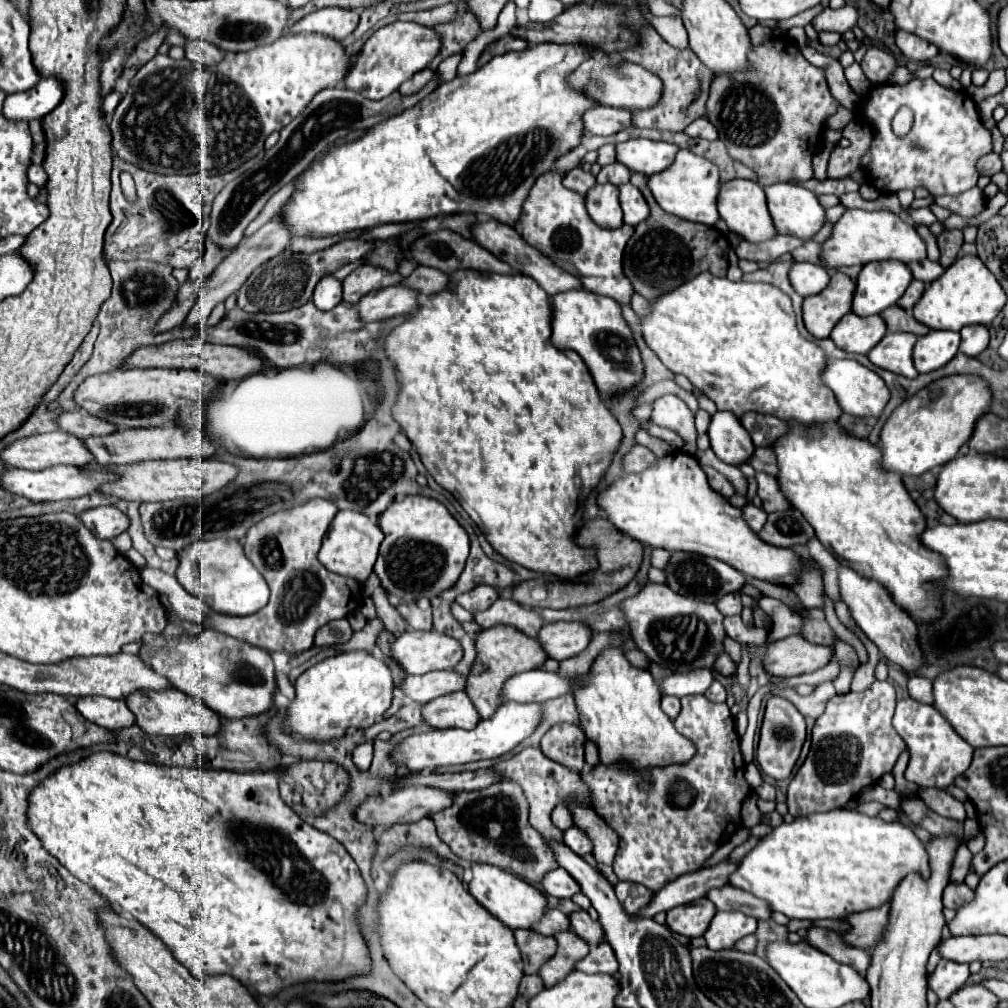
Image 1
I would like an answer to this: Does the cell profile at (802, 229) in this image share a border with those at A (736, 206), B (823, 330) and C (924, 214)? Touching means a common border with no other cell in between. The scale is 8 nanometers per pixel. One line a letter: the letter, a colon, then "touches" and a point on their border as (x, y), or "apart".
A: touches (769, 211)
B: apart
C: apart

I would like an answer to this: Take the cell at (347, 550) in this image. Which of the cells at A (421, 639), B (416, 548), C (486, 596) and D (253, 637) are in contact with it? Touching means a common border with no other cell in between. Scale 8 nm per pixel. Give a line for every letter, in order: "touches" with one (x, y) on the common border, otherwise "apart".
A: apart
B: touches (379, 547)
C: apart
D: touches (319, 551)

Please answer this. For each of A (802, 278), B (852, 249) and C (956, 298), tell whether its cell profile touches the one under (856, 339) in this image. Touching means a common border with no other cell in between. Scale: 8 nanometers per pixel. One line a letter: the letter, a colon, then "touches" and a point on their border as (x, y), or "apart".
A: apart
B: apart
C: apart

